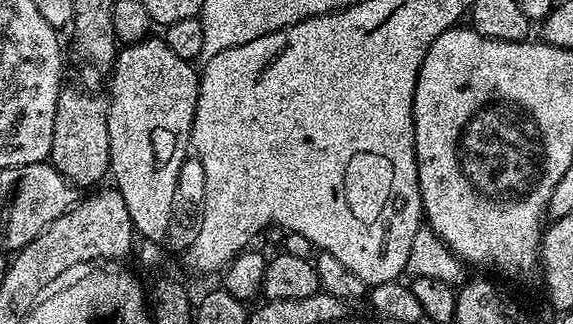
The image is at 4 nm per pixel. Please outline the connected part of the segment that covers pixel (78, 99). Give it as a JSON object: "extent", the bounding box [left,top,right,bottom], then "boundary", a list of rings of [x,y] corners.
{"extent":[50,87,110,189],"boundary":[[[61,87],[50,162],[77,189],[91,189],[109,175],[110,134],[108,133],[108,102],[103,95],[95,96],[84,88]]]}

